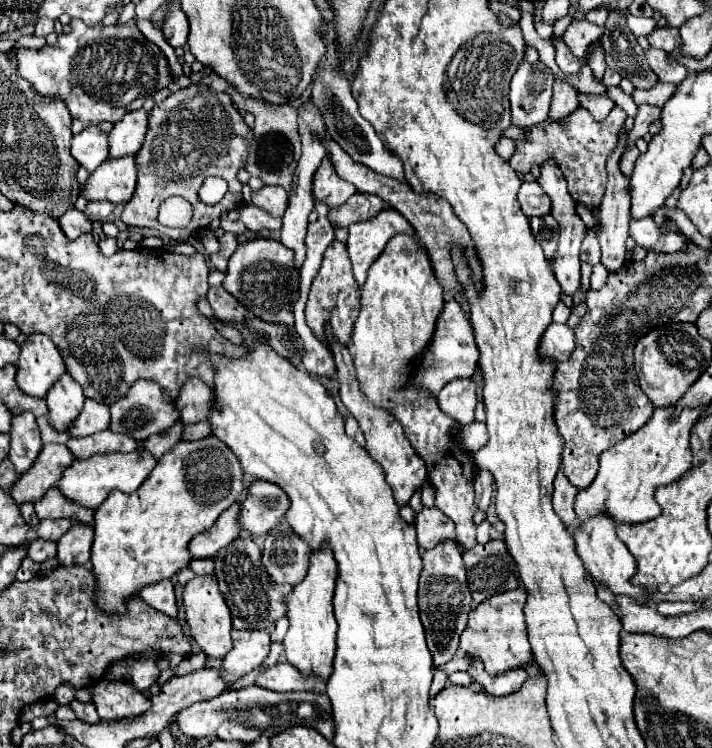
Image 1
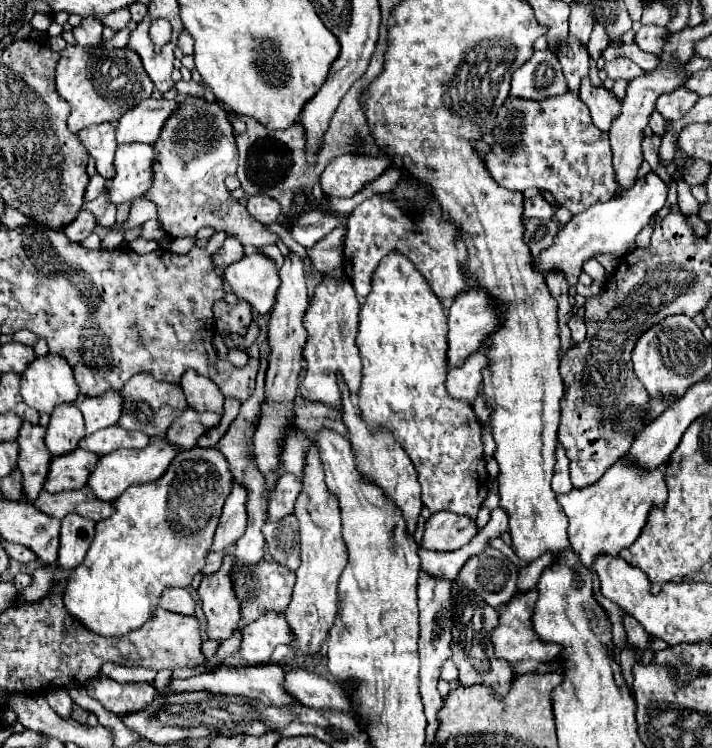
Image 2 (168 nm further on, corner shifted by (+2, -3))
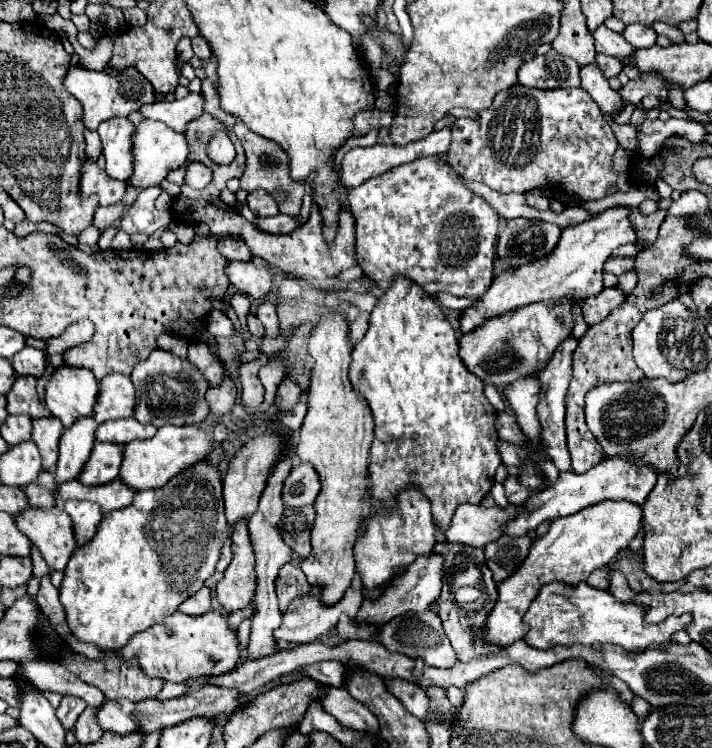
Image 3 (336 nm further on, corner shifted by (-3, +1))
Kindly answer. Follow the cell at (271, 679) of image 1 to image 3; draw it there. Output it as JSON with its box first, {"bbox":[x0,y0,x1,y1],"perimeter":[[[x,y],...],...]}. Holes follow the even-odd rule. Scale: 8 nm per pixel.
{"bbox":[320,688,378,732],"perimeter":[[[322,688],[320,702],[328,714],[332,714],[342,726],[352,730],[378,732],[378,718],[358,700],[354,700],[346,688]]]}

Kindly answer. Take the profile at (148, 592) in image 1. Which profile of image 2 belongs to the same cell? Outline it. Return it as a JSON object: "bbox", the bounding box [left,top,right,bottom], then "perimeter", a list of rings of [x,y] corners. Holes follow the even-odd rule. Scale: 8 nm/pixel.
{"bbox":[159,588,195,614],"perimeter":[[[171,588],[171,590],[165,590],[165,594],[161,596],[161,602],[159,606],[169,610],[169,612],[177,612],[177,614],[193,614],[195,612],[195,598],[183,590],[183,588]]]}

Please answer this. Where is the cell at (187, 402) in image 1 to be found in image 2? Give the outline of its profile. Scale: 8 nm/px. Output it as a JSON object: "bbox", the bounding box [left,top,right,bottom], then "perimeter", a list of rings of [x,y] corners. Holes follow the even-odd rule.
{"bbox":[181,370,223,412],"perimeter":[[[193,370],[185,372],[185,376],[181,378],[181,386],[185,390],[187,396],[187,404],[199,412],[223,412],[223,394],[217,388],[217,384],[213,384],[213,380],[209,380],[207,376],[201,376]]]}

